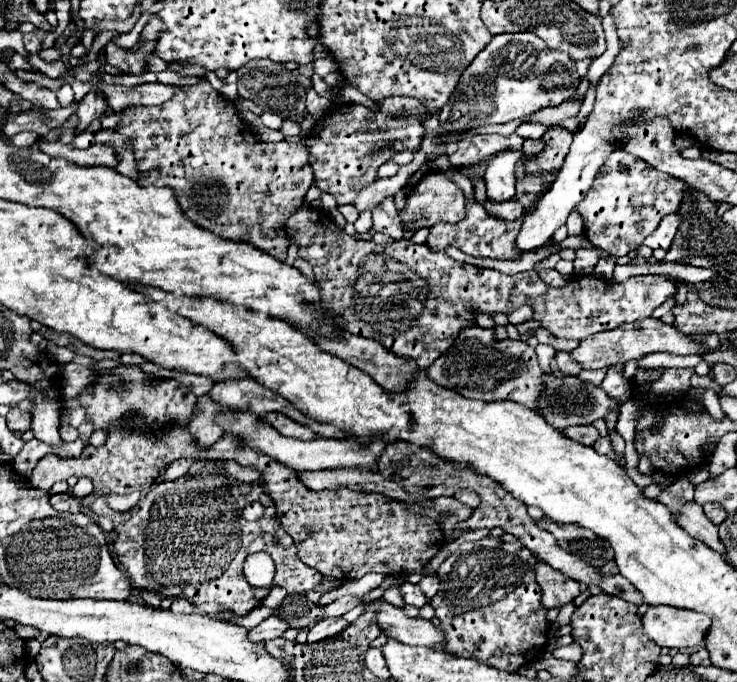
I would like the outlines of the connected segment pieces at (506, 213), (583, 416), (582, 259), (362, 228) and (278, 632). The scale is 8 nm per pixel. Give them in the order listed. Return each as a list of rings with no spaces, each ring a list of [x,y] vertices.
[[[486,196],[486,200],[484,200],[484,208],[486,208],[486,212],[492,212],[492,214],[504,218],[504,220],[514,220],[514,218],[522,216],[522,212],[524,212],[516,198],[506,200],[506,202],[494,202],[494,200],[490,200],[490,198]]]
[[[544,372],[542,374],[542,398],[540,398],[540,408],[538,414],[542,418],[546,418],[546,422],[556,428],[556,430],[564,430],[568,426],[578,426],[578,424],[592,424],[598,418],[606,418],[610,414],[620,416],[620,406],[622,402],[616,398],[610,398],[602,386],[596,386],[592,382],[582,382],[578,376],[556,376],[552,372]]]
[[[576,250],[574,274],[592,274],[598,260],[600,260],[598,250]]]
[[[370,210],[360,212],[360,216],[358,216],[358,220],[354,222],[354,226],[356,226],[358,232],[368,232],[368,230],[372,228],[372,212],[370,212]]]
[[[272,614],[270,618],[262,620],[256,628],[252,628],[248,634],[250,634],[250,640],[254,640],[254,642],[266,642],[266,640],[282,636],[282,632],[286,628],[288,628],[288,624],[284,620],[280,620],[278,616]]]

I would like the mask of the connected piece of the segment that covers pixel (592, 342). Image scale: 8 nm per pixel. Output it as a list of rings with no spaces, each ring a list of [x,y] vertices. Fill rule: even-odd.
[[[644,318],[636,320],[632,324],[622,324],[614,330],[604,330],[600,334],[592,334],[586,340],[580,342],[580,346],[570,354],[576,362],[582,364],[582,368],[608,368],[618,362],[628,362],[634,358],[640,358],[650,352],[668,352],[668,354],[704,354],[714,352],[720,348],[720,338],[716,334],[706,334],[704,340],[694,340],[692,336],[680,332],[674,324],[666,324],[656,318]]]

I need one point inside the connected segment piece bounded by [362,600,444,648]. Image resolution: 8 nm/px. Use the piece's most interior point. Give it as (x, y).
(395, 624)

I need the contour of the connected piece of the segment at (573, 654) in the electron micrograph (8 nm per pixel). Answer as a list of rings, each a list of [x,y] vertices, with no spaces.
[[[570,644],[570,646],[562,646],[562,648],[556,648],[552,652],[556,658],[564,658],[564,660],[572,660],[572,662],[578,662],[580,656],[582,656],[582,650],[578,644]]]

